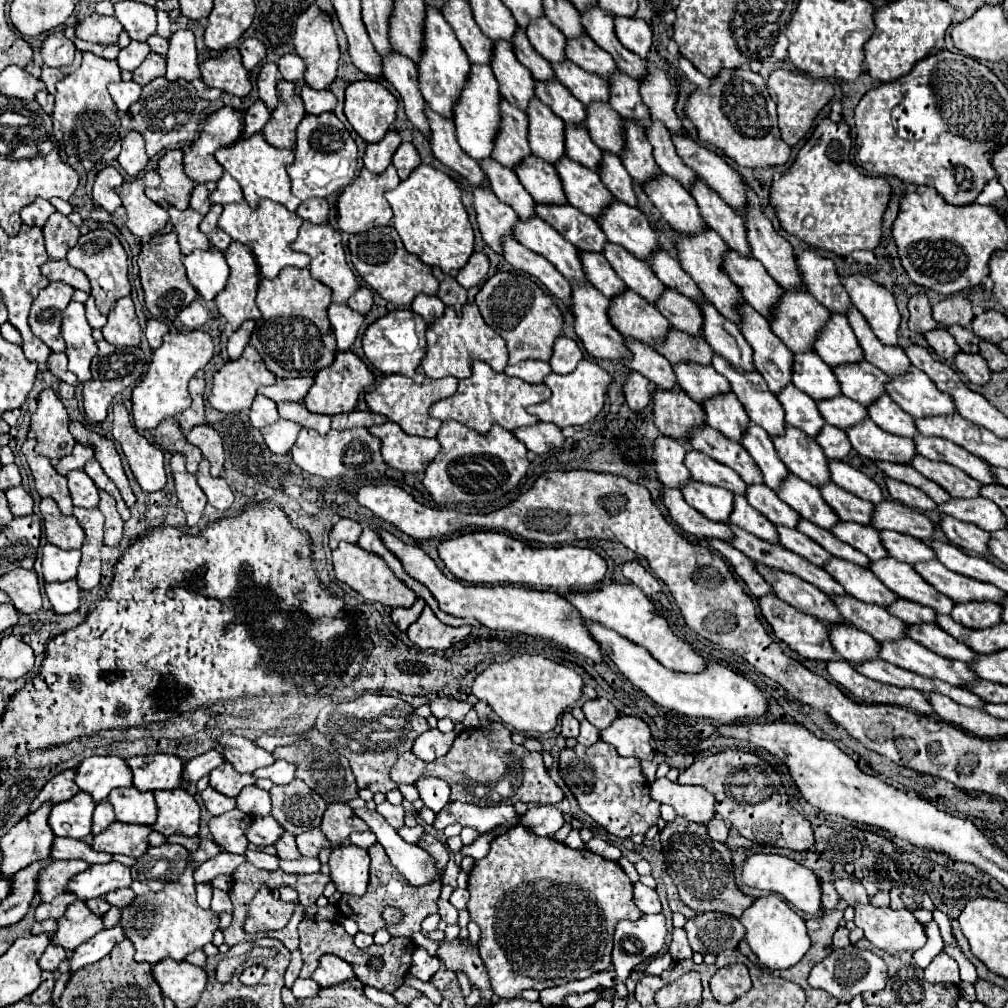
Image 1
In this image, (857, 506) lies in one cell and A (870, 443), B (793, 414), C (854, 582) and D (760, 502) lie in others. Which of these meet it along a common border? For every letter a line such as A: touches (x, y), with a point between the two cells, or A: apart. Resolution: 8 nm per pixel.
A: apart
B: apart
C: apart
D: apart

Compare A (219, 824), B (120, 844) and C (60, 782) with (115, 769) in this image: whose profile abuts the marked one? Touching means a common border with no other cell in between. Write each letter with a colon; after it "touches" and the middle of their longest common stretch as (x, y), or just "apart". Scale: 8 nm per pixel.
A: apart
B: apart
C: touches (75, 781)

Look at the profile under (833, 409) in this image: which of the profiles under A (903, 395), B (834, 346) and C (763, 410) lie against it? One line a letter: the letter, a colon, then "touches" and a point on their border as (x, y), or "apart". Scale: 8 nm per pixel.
A: apart
B: apart
C: apart

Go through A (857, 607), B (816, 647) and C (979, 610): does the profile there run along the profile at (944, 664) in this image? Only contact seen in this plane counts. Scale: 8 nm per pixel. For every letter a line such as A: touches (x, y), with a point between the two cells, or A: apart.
A: touches (893, 640)
B: apart
C: apart

